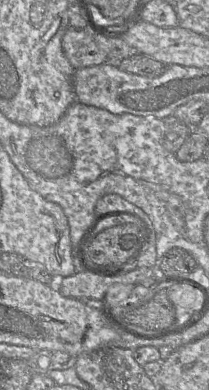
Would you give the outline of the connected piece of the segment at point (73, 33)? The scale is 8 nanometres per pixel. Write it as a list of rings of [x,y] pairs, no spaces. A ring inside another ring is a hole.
[[[67,28],[62,38],[62,48],[75,70],[107,64],[109,61],[107,54],[97,46],[94,33],[88,28]]]

